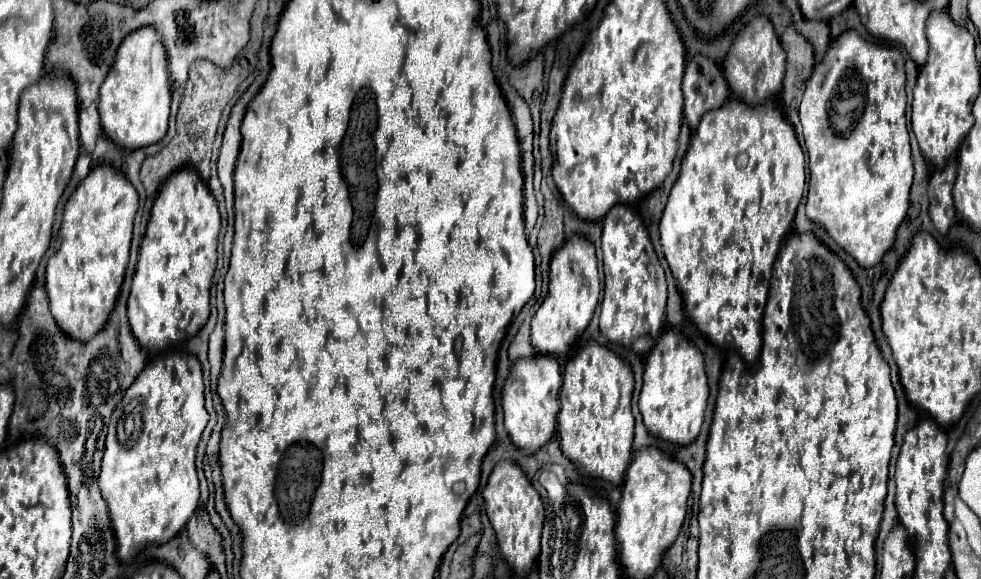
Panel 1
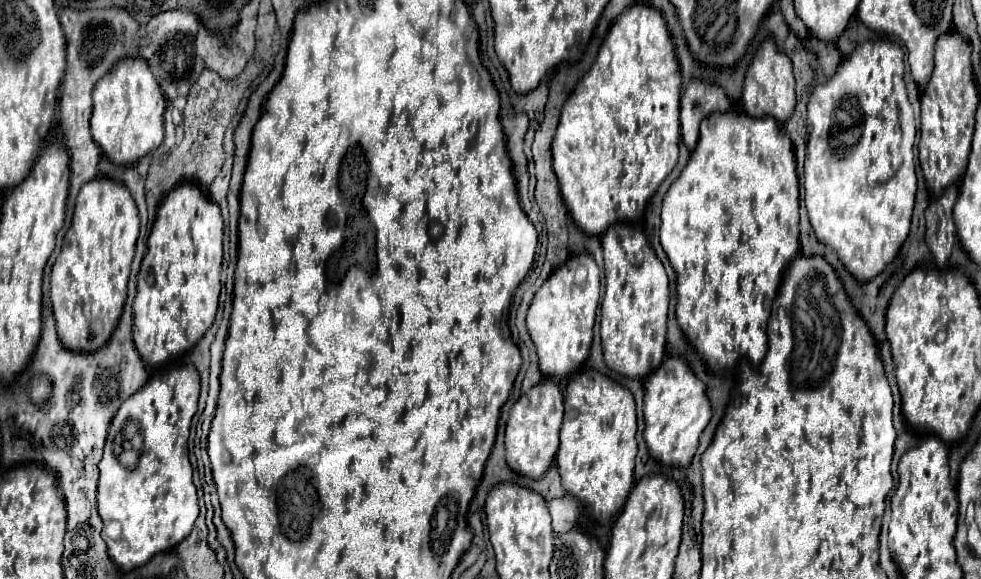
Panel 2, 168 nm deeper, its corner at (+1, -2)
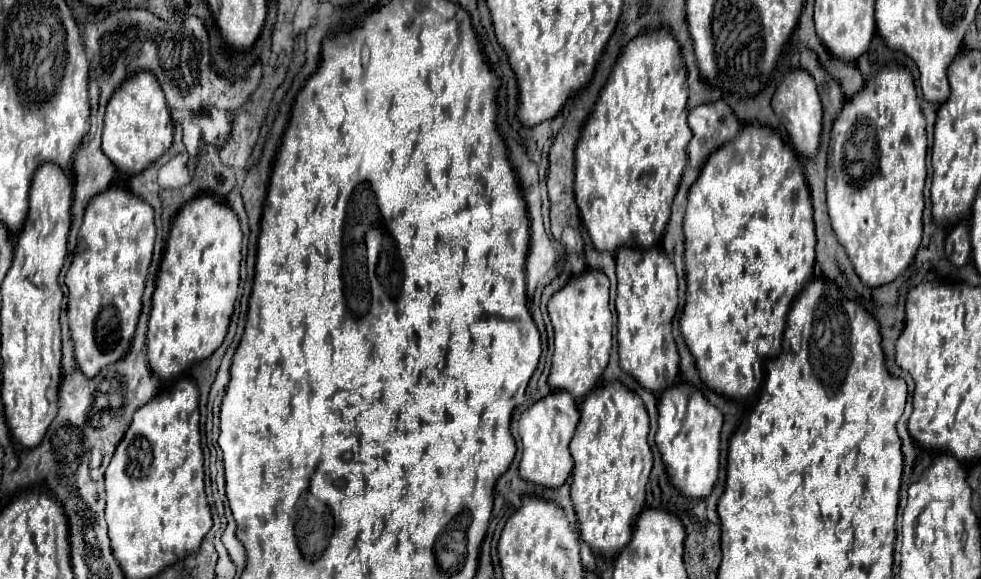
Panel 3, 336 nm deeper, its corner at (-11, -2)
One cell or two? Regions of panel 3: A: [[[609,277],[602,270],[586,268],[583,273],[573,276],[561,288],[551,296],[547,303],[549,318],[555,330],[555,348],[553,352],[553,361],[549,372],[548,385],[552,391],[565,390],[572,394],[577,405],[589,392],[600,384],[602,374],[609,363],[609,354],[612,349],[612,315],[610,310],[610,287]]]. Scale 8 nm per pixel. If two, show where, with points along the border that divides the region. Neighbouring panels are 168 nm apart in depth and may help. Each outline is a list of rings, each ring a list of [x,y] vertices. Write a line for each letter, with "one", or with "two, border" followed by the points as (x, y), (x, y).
A: one

